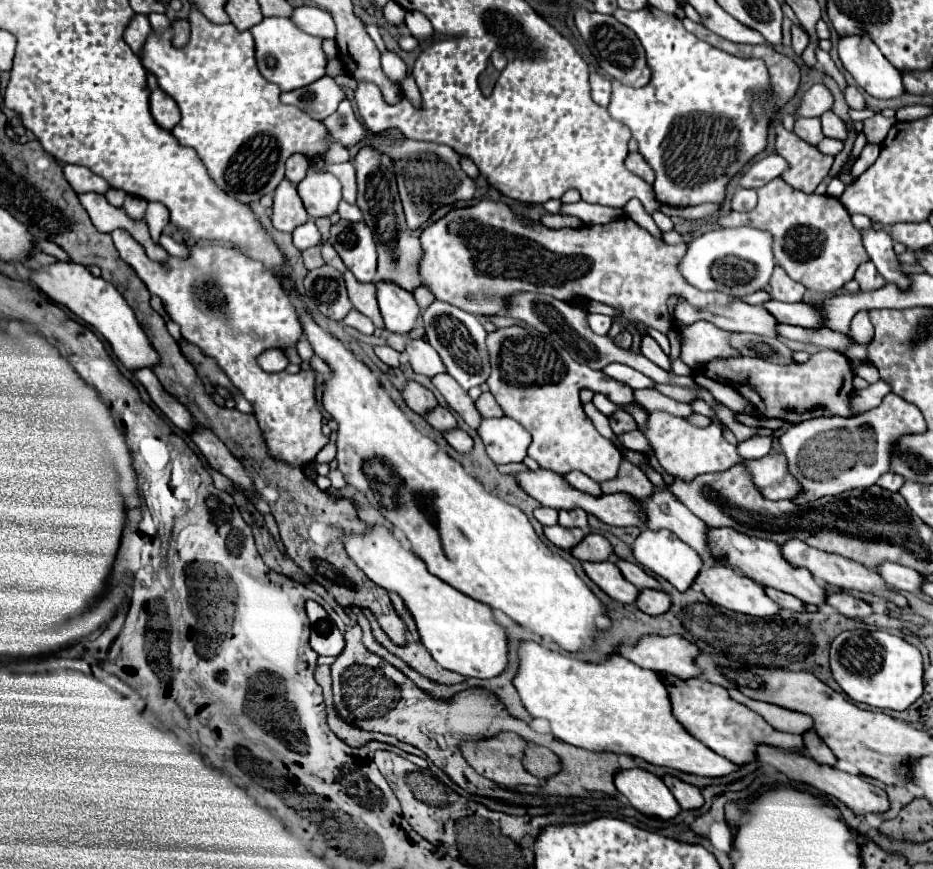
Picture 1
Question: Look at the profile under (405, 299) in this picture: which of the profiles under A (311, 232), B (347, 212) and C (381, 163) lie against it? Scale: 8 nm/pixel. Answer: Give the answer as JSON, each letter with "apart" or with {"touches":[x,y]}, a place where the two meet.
{"A":"apart","B":"apart","C":{"touches":[395,284]}}

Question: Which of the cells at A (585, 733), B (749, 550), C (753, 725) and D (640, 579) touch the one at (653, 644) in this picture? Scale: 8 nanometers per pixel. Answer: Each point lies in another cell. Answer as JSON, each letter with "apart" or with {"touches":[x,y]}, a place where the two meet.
{"A":{"touches":[638,664]},"B":"apart","C":{"touches":[680,678]},"D":"apart"}

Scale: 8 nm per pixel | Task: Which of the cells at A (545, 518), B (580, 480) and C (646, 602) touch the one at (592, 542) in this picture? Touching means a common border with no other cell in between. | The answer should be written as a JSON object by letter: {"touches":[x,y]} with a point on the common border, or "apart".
{"A":"apart","B":"apart","C":"apart"}

